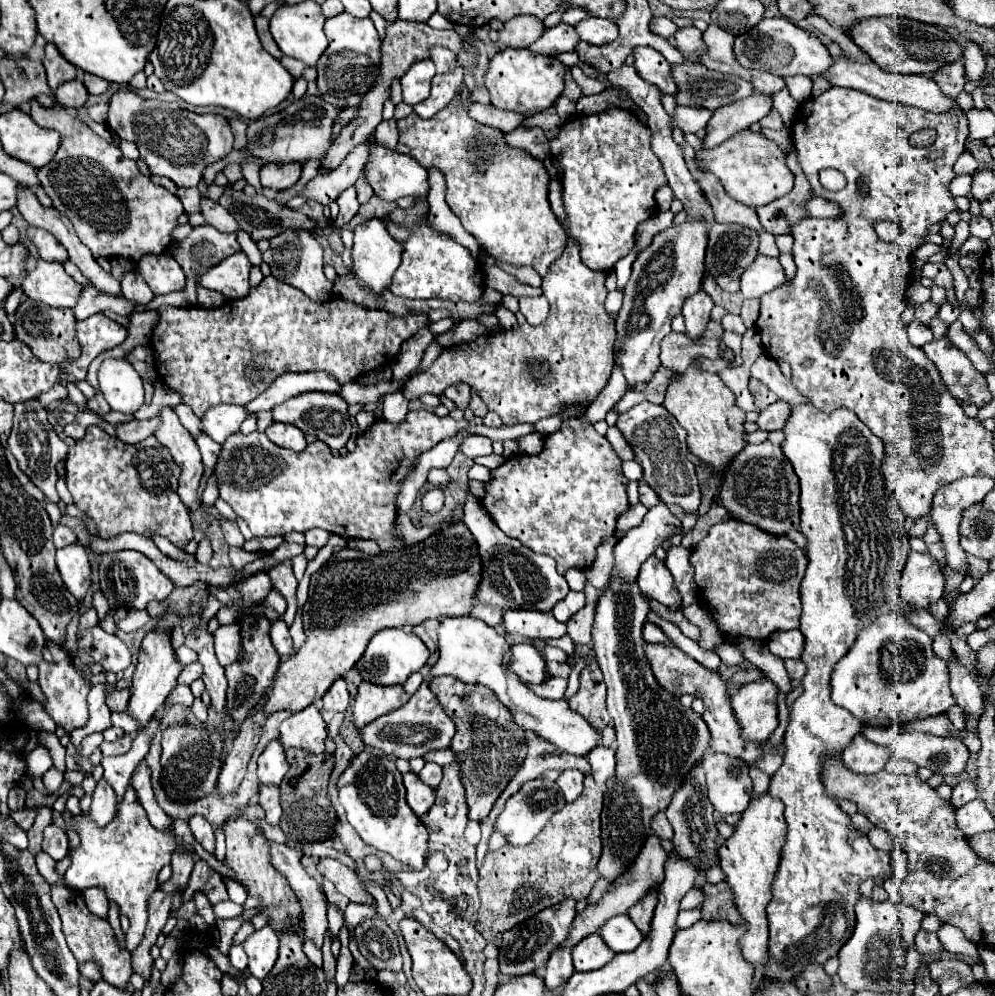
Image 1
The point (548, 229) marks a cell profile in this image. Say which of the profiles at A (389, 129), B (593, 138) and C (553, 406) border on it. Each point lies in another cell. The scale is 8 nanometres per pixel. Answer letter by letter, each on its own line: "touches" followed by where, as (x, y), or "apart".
A: touches (398, 134)
B: touches (566, 230)
C: touches (557, 257)

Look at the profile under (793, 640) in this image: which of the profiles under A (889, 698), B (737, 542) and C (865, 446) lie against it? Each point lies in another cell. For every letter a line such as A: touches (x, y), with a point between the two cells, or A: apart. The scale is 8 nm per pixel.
A: apart
B: touches (781, 630)
C: touches (804, 641)

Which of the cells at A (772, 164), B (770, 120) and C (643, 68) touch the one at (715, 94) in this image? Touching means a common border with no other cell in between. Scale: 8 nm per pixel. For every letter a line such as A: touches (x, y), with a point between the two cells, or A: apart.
A: apart
B: apart
C: touches (676, 85)

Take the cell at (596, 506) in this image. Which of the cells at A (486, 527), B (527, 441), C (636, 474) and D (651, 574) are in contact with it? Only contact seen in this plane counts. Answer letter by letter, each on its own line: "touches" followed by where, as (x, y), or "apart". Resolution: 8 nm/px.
A: touches (518, 540)
B: touches (535, 453)
C: touches (623, 473)
D: apart

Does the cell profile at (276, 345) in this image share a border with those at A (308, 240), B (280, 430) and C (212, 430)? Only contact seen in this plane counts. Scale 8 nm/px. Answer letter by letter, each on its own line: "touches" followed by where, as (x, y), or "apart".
A: touches (300, 289)
B: apart
C: touches (223, 403)

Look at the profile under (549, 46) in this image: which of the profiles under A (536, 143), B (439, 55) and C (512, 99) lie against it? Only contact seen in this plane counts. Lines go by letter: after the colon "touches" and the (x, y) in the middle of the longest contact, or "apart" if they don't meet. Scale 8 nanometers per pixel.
A: apart
B: apart
C: touches (540, 53)

